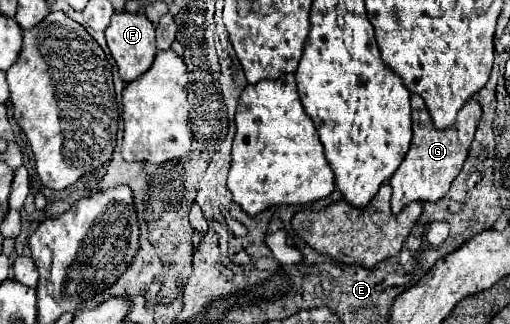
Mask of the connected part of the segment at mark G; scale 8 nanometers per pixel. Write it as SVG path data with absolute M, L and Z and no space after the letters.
M411 95L412 110L412 130L413 137L409 153L405 155L403 163L399 165L399 169L395 171L395 175L391 177L391 189L393 189L393 197L391 197L391 211L395 215L401 213L401 209L413 201L439 201L449 193L449 187L453 183L453 179L459 175L465 157L469 153L469 145L473 141L475 129L481 121L481 107L475 99L469 99L457 115L457 121L453 127L445 129L445 131L437 131L427 115L425 103L419 95Z

